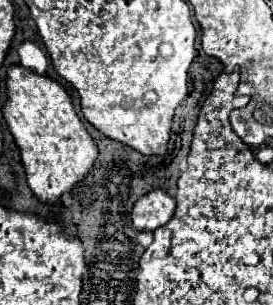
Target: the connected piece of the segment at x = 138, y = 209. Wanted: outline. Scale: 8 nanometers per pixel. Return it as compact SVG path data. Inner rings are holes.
M163 189L151 191L141 197L131 211L131 221L137 231L155 231L165 225L175 211L175 199Z

